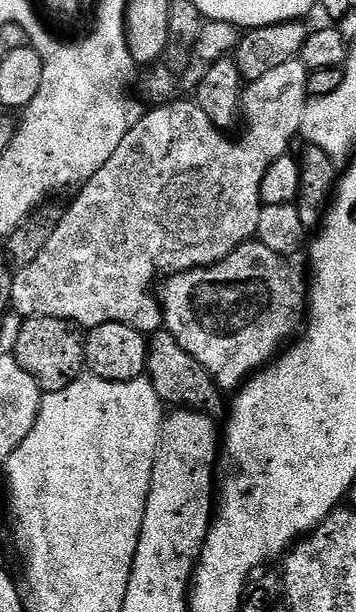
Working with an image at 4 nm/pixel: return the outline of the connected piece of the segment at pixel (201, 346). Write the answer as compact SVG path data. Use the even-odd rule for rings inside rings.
M249 240L241 244L237 250L230 252L230 256L226 256L226 260L222 260L213 266L197 266L194 270L188 270L184 274L174 274L167 279L168 282L164 286L164 294L162 290L162 309L166 319L166 326L169 331L175 333L176 338L182 344L182 348L186 348L186 352L190 352L190 356L194 356L194 360L198 360L198 364L202 364L202 368L206 368L206 372L216 381L217 387L221 391L235 391L237 387L248 381L257 370L268 365L285 349L289 340L297 337L296 329L303 327L306 322L306 311L310 306L310 286L304 278L291 266L289 259L285 255L278 252L272 252L270 248L266 248L266 244L262 244L258 240Z

